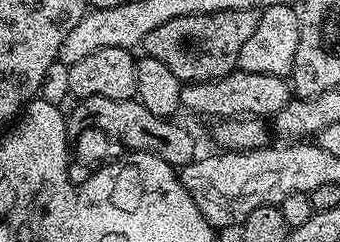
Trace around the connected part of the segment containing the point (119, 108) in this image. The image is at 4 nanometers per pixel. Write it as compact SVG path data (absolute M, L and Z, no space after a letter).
M85 97L78 104L67 117L68 134L78 135L86 129L100 129L117 139L124 150L152 153L176 167L188 165L197 156L195 141L185 126L178 125L178 120L153 115L153 111L148 111L138 99Z

